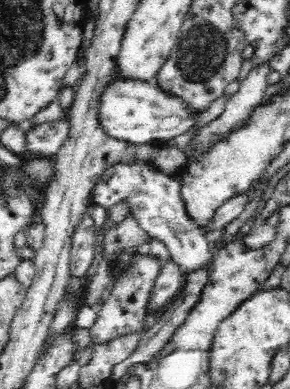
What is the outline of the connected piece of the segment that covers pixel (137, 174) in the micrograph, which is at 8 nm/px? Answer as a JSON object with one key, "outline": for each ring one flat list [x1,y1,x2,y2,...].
{"outline":[[132,161,128,165,108,167,96,183,91,201,108,209,126,201,130,212,136,216,138,225,142,226,151,239,162,241,170,252,170,260,177,263,185,273,208,269,213,261,212,245,202,235,198,220,188,214,186,202,182,198,181,185,176,175,158,171,147,163]]}

